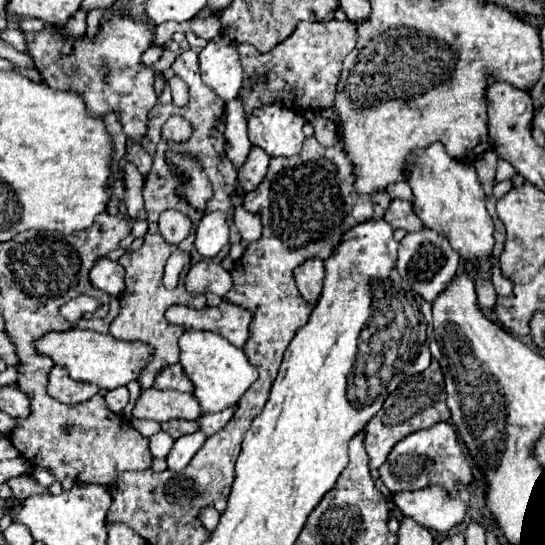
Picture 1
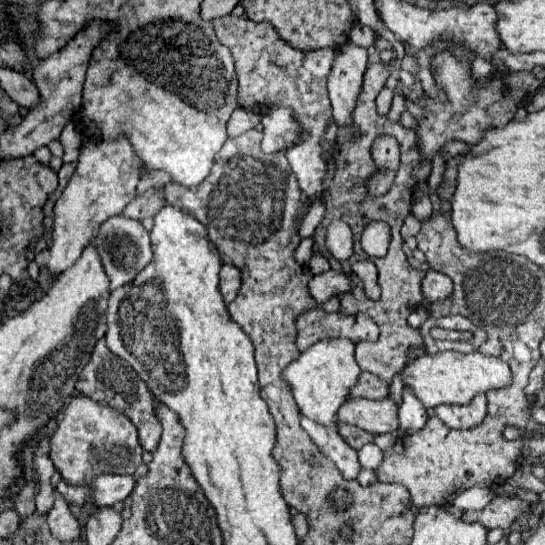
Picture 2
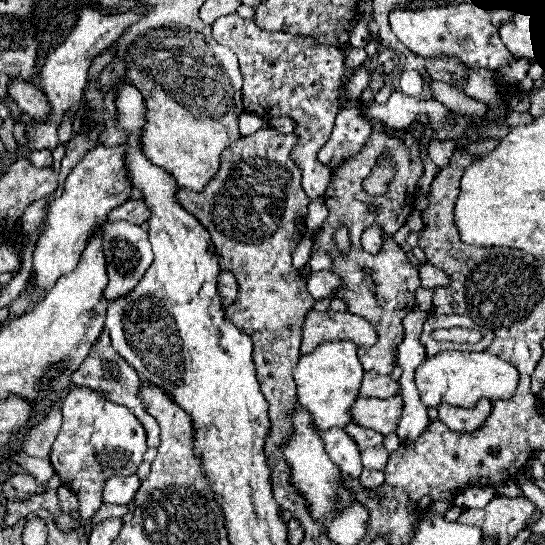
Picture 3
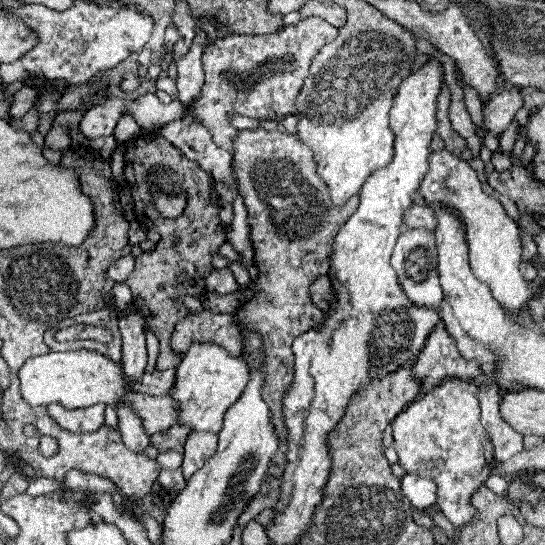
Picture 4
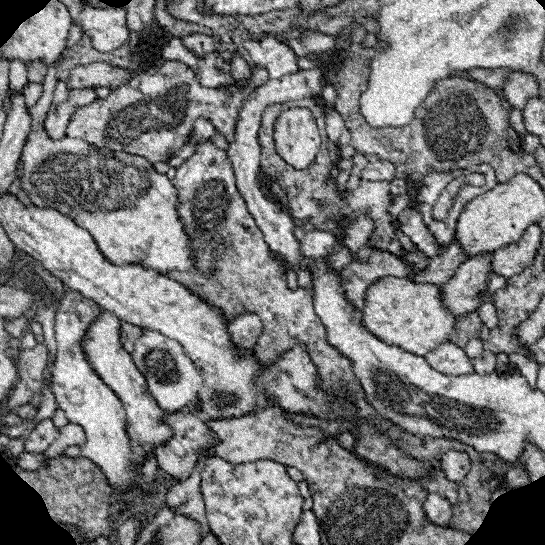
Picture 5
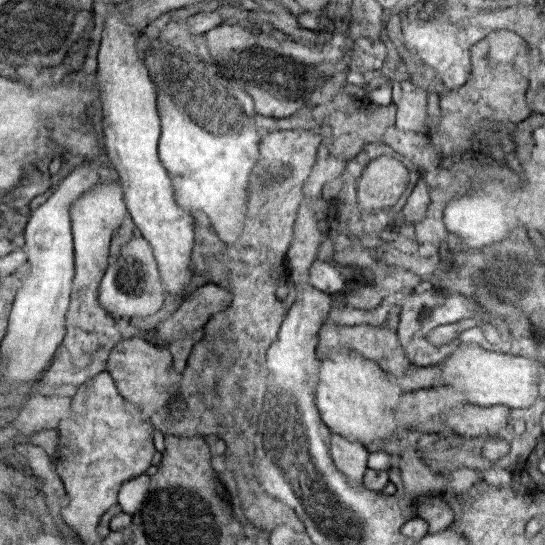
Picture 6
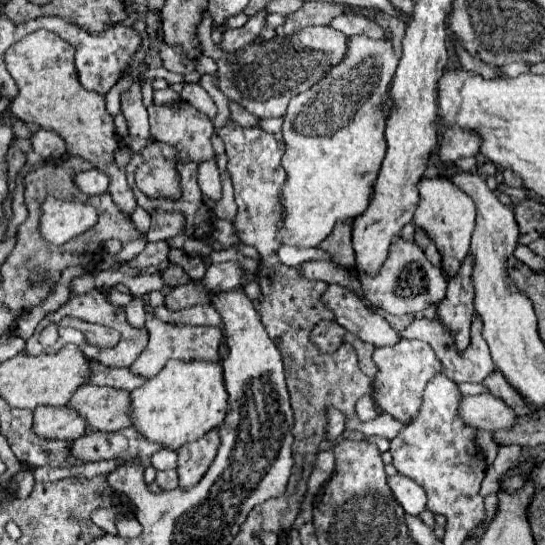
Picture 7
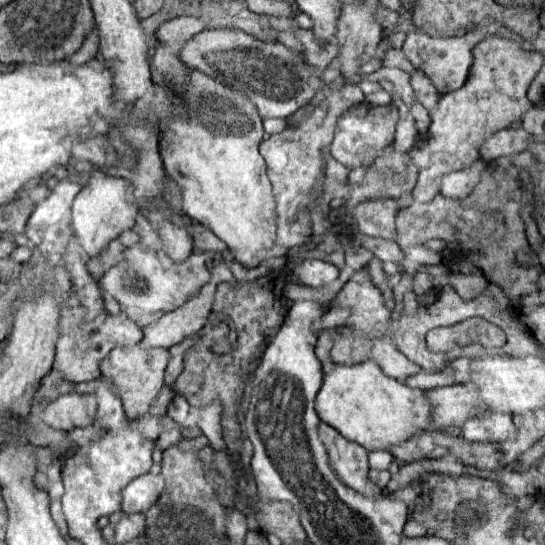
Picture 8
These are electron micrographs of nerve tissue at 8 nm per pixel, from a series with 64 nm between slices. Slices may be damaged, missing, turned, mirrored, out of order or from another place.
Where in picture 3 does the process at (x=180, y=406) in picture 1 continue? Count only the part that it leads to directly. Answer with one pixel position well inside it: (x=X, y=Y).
(x=384, y=415)

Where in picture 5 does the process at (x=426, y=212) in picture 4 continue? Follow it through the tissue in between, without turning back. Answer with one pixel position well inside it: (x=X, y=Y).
(x=130, y=334)

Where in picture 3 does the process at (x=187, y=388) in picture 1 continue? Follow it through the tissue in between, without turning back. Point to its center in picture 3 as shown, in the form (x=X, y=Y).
(x=375, y=385)

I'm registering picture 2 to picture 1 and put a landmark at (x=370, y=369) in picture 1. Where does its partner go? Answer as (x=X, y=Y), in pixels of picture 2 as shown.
(x=163, y=357)

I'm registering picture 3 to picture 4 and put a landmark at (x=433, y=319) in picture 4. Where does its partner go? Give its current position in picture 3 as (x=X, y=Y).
(x=111, y=319)

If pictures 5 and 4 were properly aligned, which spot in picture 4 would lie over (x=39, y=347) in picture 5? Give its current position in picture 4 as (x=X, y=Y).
(x=497, y=176)

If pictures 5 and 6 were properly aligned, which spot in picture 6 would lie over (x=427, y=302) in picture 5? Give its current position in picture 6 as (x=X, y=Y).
(x=370, y=396)

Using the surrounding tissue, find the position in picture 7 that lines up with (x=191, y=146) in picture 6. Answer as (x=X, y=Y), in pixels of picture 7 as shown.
(x=353, y=146)

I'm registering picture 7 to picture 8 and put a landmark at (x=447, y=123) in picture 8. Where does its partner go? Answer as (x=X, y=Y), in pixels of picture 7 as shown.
(x=97, y=123)

